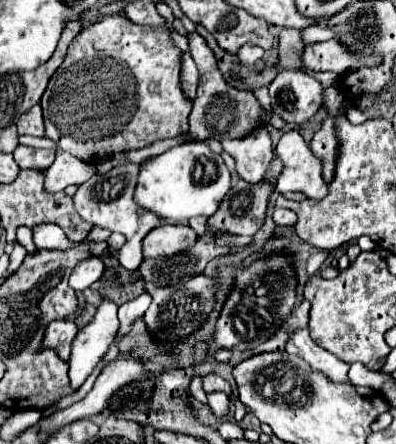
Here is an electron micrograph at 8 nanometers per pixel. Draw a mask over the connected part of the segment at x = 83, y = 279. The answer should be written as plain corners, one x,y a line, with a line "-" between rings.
91,255
83,261
79,261
69,277
69,285
75,289
75,291
85,291
89,289
95,281
99,281
99,277
103,275
105,271
105,263
101,261
101,257
97,255

